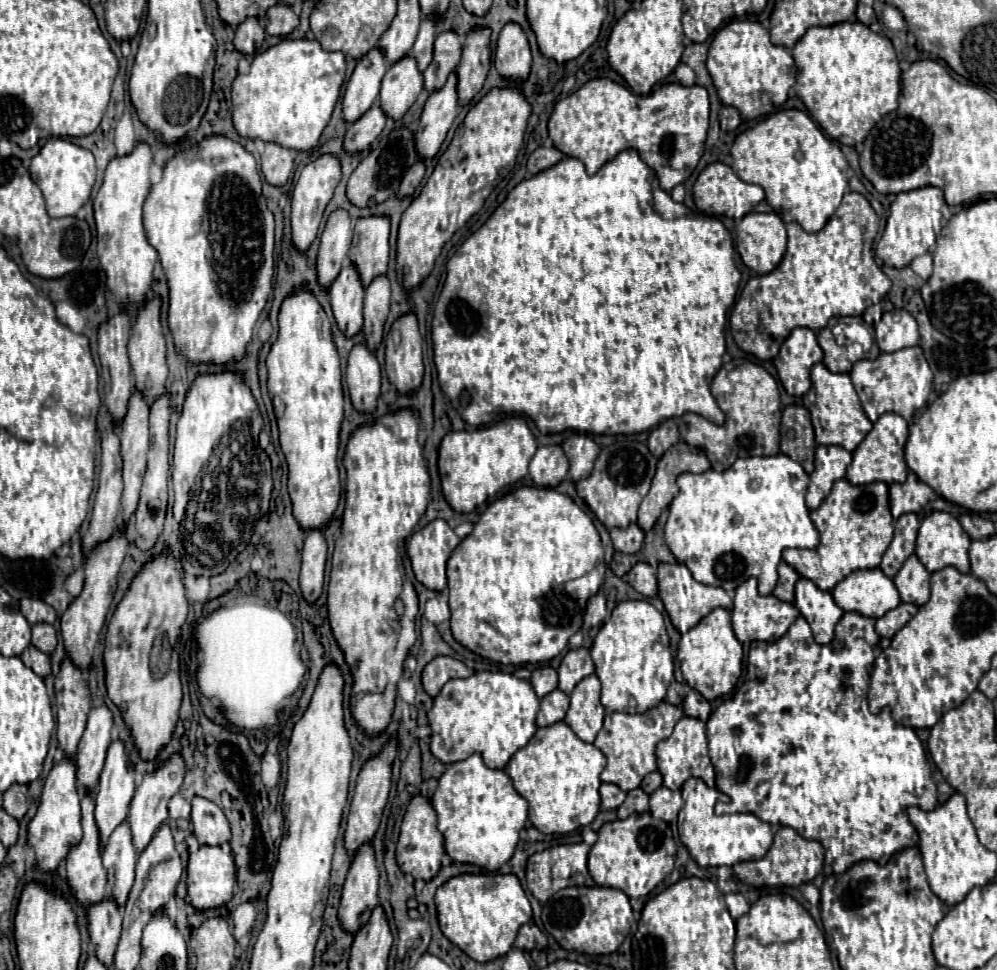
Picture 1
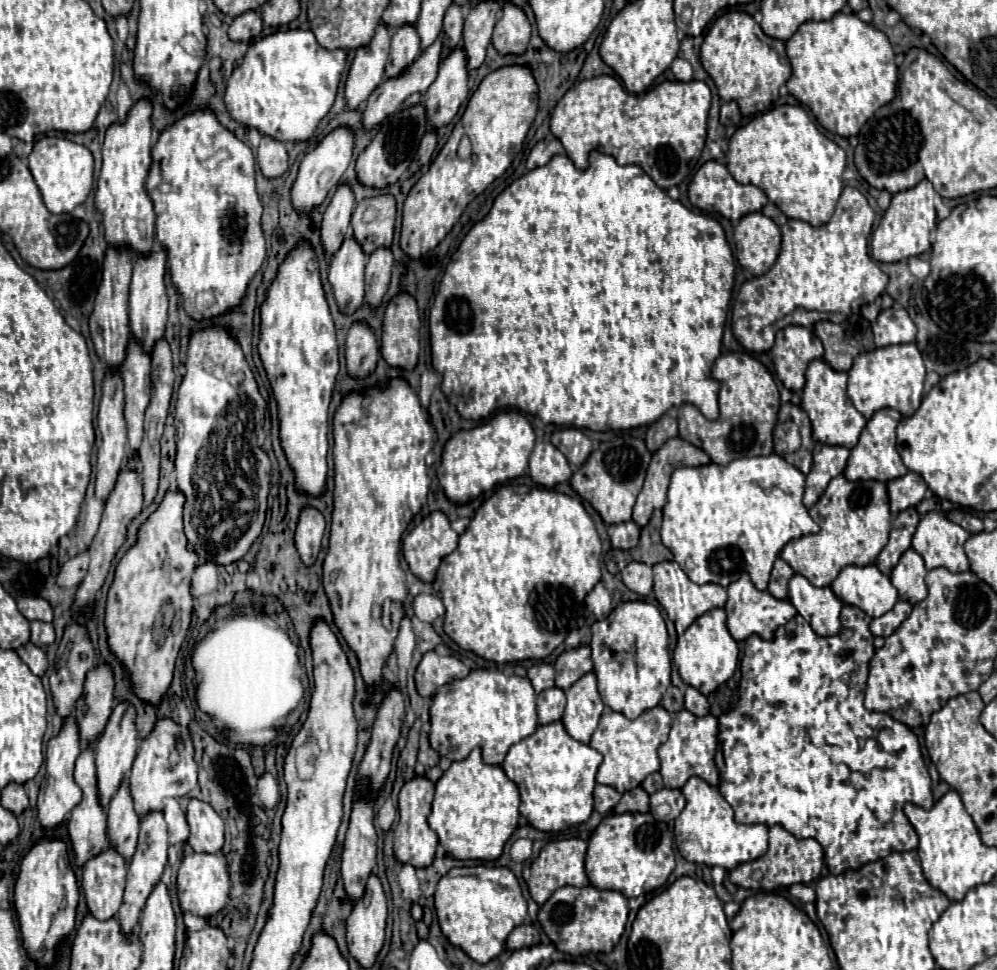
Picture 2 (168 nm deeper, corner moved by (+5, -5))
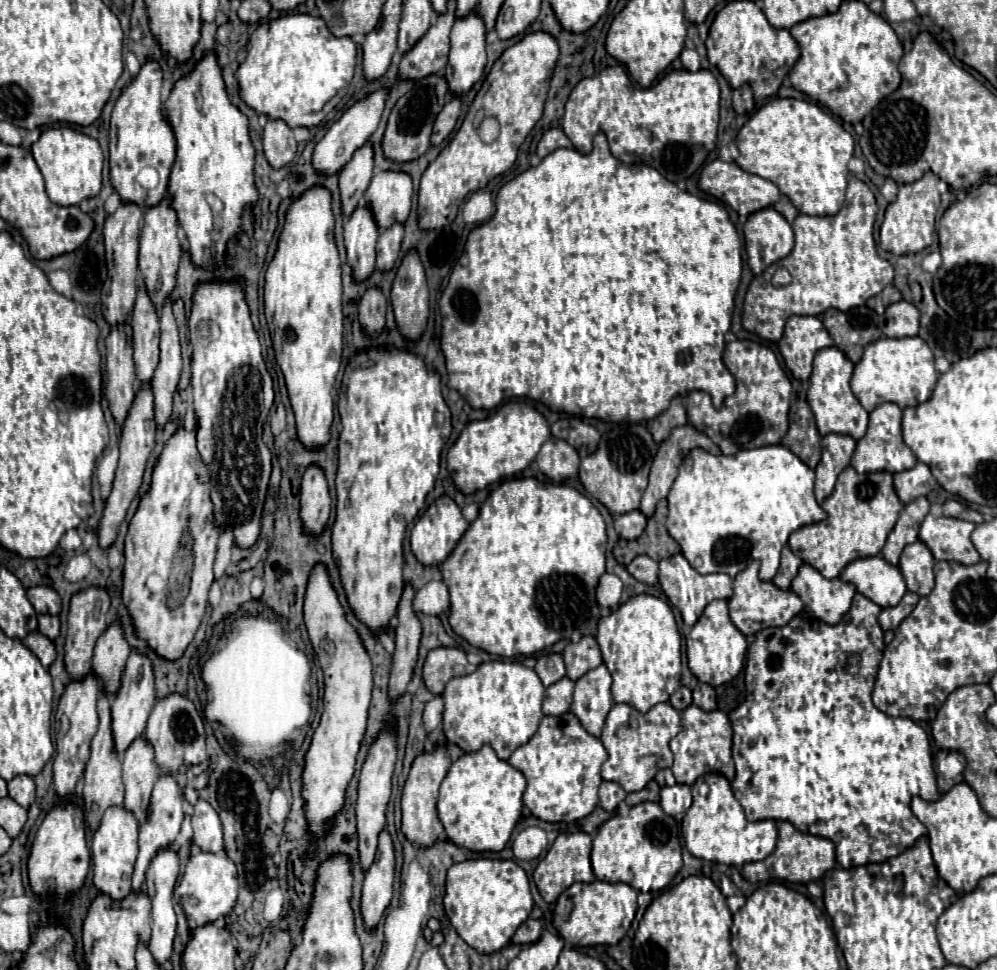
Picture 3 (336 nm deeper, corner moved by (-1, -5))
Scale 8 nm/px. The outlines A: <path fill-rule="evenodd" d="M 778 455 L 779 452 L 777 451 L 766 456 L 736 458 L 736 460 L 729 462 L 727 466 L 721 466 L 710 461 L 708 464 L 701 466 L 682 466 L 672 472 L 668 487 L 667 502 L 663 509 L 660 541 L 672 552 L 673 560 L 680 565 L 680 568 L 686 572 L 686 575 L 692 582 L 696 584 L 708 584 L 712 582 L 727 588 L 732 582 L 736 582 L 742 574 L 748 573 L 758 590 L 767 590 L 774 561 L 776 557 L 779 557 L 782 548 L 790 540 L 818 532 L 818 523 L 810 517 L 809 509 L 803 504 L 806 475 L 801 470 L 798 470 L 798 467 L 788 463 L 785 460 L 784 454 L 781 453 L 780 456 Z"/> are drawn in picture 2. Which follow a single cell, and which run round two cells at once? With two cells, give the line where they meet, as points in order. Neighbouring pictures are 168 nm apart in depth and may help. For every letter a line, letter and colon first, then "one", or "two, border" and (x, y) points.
A: one

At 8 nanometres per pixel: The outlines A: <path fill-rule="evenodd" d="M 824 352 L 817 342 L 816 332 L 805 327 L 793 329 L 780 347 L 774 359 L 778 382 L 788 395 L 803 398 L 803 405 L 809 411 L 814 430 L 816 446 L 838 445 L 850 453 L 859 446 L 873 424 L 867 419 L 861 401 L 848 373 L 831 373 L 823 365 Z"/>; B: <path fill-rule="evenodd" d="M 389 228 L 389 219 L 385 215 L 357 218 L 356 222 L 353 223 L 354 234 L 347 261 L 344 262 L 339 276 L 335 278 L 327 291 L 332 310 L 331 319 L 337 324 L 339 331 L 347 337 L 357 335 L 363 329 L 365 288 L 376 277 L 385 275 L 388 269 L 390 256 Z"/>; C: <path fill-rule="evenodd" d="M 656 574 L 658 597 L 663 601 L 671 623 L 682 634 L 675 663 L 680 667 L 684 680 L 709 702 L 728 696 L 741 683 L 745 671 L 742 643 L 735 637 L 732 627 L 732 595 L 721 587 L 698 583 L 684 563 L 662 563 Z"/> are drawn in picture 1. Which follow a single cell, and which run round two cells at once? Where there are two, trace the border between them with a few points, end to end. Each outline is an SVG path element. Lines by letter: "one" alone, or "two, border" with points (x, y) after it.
A: two, border (821, 362), (817, 362), (810, 369), (810, 387), (803, 398)
B: two, border (347, 261), (354, 267), (364, 288)
C: two, border (730, 612), (722, 607), (717, 607), (682, 634)

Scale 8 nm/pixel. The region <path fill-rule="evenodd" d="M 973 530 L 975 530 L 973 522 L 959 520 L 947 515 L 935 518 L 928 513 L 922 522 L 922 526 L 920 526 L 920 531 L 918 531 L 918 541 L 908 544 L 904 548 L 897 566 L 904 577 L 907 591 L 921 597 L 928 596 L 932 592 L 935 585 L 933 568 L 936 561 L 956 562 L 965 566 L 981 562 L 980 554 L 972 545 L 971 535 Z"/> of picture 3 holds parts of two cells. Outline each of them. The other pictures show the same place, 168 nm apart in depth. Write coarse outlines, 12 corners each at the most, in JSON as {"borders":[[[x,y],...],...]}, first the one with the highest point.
{"borders":[[[928,513],[918,539],[937,561],[981,562],[973,522]],[[919,539],[904,548],[897,568],[907,591],[921,597],[935,585],[936,561]]]}

